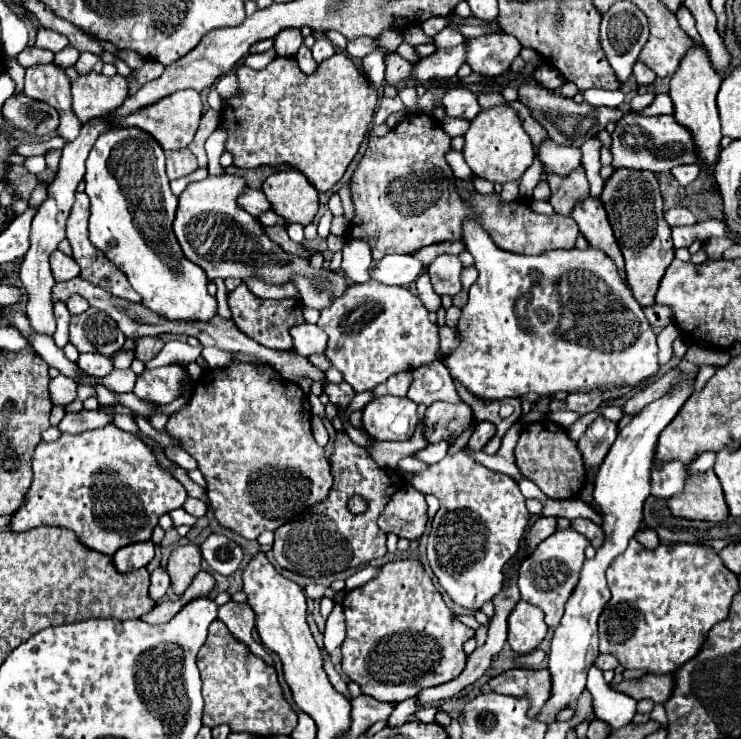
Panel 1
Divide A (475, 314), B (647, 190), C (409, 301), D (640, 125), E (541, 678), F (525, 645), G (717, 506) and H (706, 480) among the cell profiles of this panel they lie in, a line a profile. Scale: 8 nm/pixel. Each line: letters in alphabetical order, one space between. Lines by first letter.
A
B
C
D
E
F
G H

